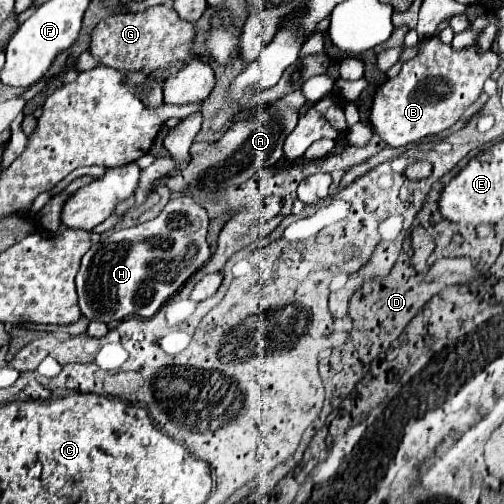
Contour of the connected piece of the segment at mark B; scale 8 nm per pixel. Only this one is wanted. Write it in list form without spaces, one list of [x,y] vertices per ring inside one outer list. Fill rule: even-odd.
[[[439,35],[427,37],[419,41],[417,55],[405,61],[401,71],[381,85],[373,99],[369,123],[373,125],[373,131],[395,149],[417,143],[423,137],[443,133],[479,99],[483,83],[497,67],[499,55],[491,49],[479,51],[477,47],[463,47],[457,51],[443,43]]]

